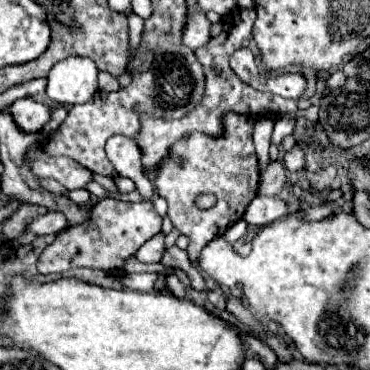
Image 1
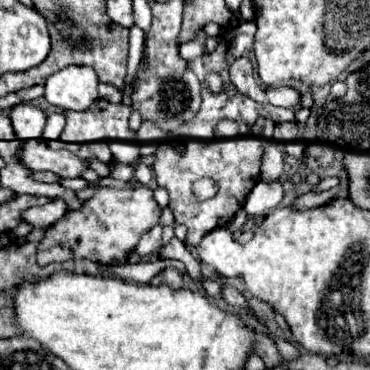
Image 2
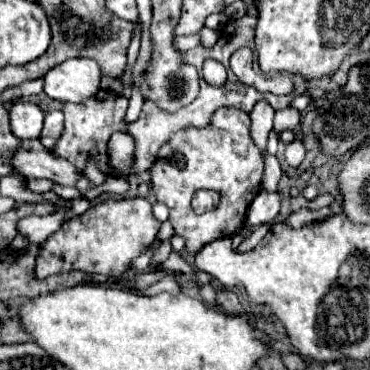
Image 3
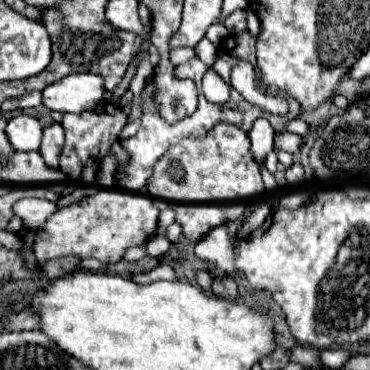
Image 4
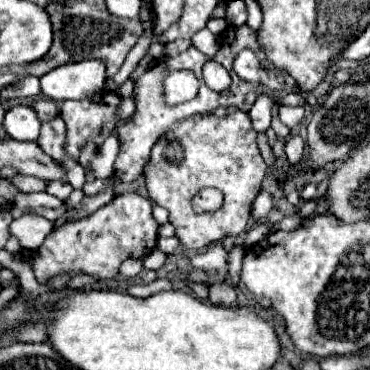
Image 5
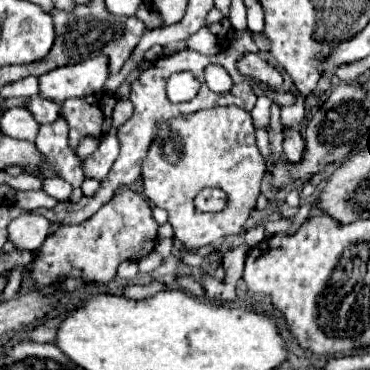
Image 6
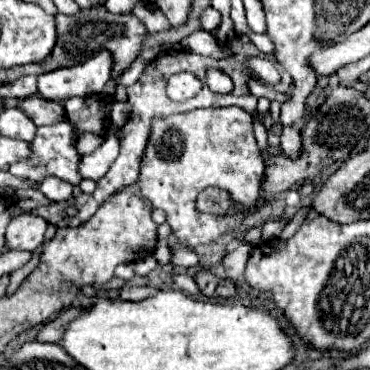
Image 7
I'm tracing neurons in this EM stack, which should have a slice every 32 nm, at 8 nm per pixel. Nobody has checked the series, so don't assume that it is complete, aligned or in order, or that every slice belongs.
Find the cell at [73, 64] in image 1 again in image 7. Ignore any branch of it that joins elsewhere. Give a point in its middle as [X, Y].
[87, 80]

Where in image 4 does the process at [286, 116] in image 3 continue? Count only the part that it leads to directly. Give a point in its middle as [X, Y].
[287, 142]

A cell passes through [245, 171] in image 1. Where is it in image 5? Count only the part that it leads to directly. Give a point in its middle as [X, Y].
[219, 151]

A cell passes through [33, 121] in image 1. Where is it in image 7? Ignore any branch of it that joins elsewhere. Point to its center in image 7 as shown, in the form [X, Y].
[14, 124]

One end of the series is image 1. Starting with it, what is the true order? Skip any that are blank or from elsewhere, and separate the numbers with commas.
1, 2, 3, 4, 5, 6, 7

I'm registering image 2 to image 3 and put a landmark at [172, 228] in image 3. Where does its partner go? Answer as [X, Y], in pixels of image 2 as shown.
[172, 216]

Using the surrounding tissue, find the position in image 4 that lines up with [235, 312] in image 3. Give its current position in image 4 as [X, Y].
[235, 302]

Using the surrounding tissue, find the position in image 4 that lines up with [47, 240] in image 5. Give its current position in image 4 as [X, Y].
[47, 221]

